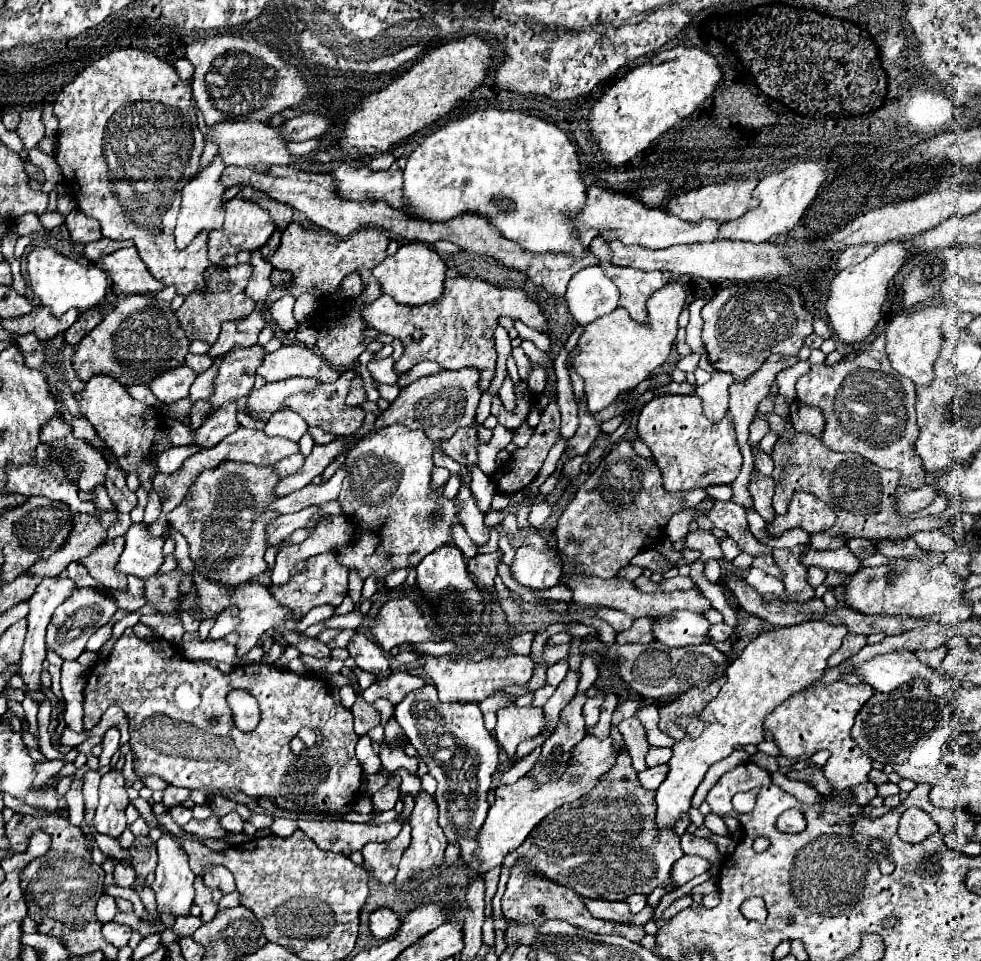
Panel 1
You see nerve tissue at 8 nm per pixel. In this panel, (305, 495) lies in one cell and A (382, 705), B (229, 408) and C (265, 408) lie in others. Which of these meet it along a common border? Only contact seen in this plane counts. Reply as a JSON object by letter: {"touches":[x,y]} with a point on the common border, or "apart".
{"A":"apart","B":"apart","C":"apart"}

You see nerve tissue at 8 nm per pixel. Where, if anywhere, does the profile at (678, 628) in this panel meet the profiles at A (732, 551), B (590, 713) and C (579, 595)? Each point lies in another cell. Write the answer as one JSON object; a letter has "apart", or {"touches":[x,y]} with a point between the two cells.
{"A":"apart","B":"apart","C":{"touches":[679,609]}}

